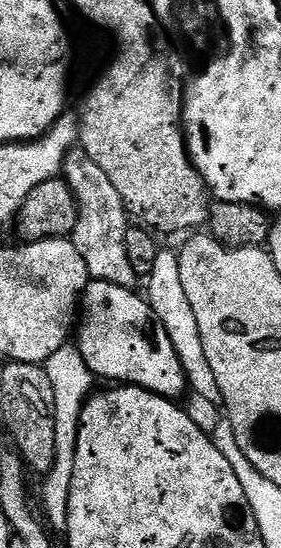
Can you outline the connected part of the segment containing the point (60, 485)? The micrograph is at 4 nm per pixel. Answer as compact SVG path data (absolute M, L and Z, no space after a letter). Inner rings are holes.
M71 342L63 344L56 354L48 358L43 367L46 370L46 376L49 378L51 386L53 386L56 457L53 469L47 472L42 479L44 482L41 488L41 502L39 501L39 504L48 527L53 530L56 530L55 528L63 530L66 529L68 524L69 494L72 490L80 414L92 395L95 377L88 370L87 363L84 362L78 345Z

